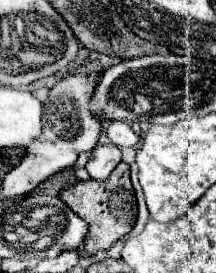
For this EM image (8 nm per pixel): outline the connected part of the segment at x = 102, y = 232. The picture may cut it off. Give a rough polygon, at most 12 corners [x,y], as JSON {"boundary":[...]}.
{"boundary":[[129,166],[77,182],[59,198],[89,224],[87,256],[133,230]]}

